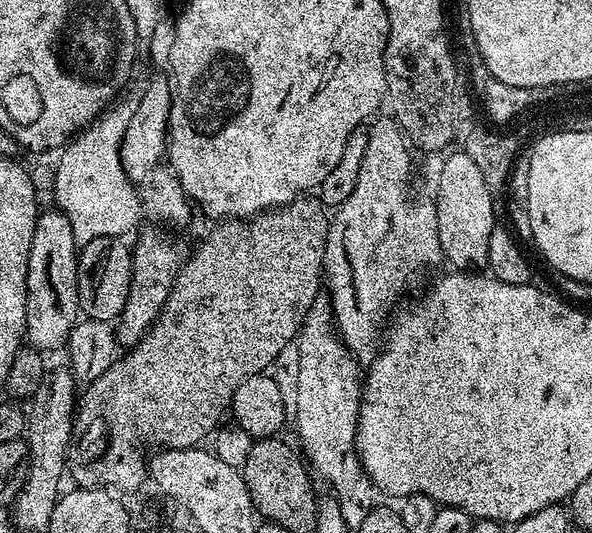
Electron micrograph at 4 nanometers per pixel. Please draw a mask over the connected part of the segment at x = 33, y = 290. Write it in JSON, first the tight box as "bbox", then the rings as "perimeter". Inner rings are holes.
{"bbox":[25,209,80,353],"perimeter":[[[57,209],[43,210],[36,221],[36,233],[32,233],[32,249],[28,253],[28,277],[26,278],[26,334],[25,342],[37,351],[49,353],[65,348],[75,323],[80,319],[78,306],[78,256],[79,244],[72,237],[72,225],[64,212]]]}

